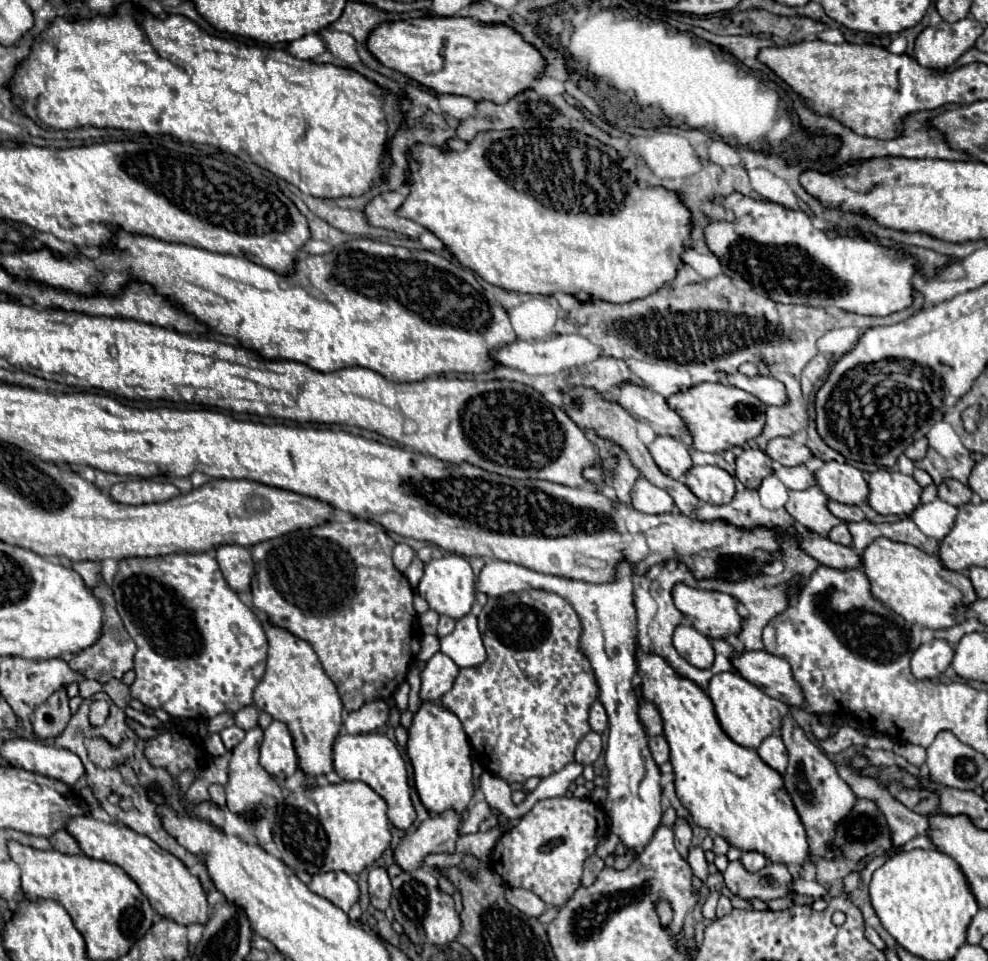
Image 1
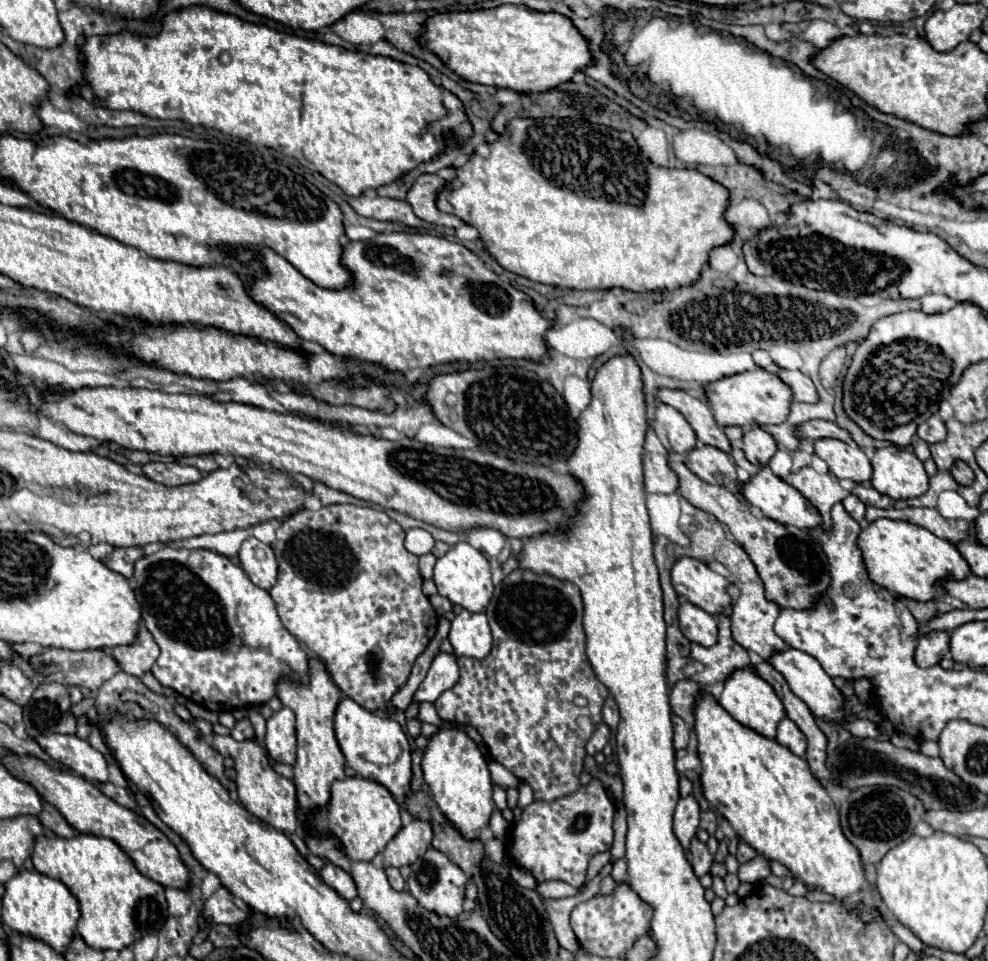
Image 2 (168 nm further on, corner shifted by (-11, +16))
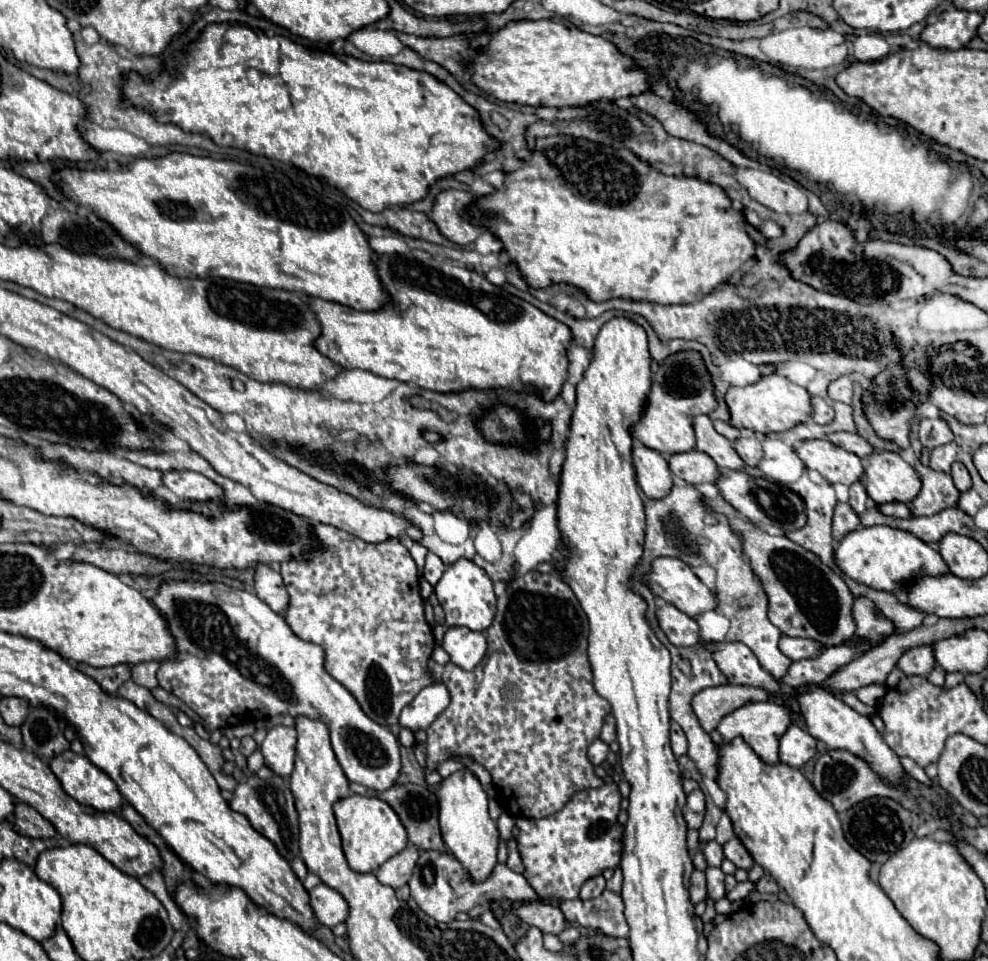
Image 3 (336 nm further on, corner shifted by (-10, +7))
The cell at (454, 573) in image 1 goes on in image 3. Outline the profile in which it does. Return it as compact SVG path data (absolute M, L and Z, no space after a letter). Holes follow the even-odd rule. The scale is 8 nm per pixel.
M461 557L455 563L447 565L443 577L435 585L435 595L445 611L447 625L463 625L473 631L485 631L491 625L493 613L495 613L495 593L493 593L493 581L473 561Z

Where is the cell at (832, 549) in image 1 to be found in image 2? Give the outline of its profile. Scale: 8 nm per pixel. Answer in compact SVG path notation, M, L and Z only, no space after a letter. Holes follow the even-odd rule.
M768 466L760 468L758 474L754 474L748 482L742 482L740 494L746 498L746 502L750 506L760 508L764 512L764 516L768 516L768 518L772 518L772 520L776 520L780 524L796 526L796 528L802 528L802 530L810 530L810 528L814 528L814 526L820 524L818 510L796 488L792 488L790 484L786 484L784 480L780 480L778 476L774 476Z

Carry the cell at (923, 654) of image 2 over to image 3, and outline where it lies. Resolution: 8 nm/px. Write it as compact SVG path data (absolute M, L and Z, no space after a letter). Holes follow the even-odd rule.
M917 647L917 649L909 649L903 653L903 657L899 659L899 669L905 675L923 675L927 677L931 673L931 669L935 667L935 653L933 647Z

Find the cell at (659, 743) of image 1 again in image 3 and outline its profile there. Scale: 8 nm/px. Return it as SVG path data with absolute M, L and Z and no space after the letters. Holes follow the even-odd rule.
M671 721L671 747L677 757L687 753L687 737L685 737L683 729L679 727L679 723L675 723L675 721Z

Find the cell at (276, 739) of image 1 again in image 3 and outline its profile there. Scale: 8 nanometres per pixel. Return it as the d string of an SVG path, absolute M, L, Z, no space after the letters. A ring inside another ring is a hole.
M277 725L267 731L265 741L261 743L261 753L265 757L265 765L275 771L279 777L289 777L295 763L295 743L297 731L293 727Z

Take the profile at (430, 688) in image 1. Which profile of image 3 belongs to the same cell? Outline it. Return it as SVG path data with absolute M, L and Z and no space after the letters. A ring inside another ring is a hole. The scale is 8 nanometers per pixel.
M441 681L423 687L415 699L401 711L399 723L411 731L427 729L435 717L449 705L451 695Z

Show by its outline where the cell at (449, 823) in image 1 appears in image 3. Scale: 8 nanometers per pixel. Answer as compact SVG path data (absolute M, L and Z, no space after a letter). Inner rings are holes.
M405 847L401 853L393 855L391 859L387 859L379 869L377 869L377 879L393 889L405 885L413 873L413 867L419 859L419 851Z

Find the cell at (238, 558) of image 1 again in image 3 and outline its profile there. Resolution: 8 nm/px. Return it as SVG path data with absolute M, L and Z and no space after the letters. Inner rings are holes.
M257 563L253 587L255 587L255 595L261 601L265 601L275 613L285 613L289 595L285 593L285 585L277 569L273 569L267 563Z

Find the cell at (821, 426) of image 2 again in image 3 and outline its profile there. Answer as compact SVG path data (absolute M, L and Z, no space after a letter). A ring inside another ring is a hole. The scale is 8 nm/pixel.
M829 433L827 439L839 447L843 447L845 451L859 455L859 457L865 457L873 451L873 447L863 437L859 437L857 433Z

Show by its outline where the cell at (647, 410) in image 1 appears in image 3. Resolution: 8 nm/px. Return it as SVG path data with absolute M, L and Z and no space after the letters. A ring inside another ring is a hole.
M697 415L693 419L693 429L697 437L697 449L713 457L719 469L743 469L745 463L733 449L733 445L715 431L711 419L707 415Z

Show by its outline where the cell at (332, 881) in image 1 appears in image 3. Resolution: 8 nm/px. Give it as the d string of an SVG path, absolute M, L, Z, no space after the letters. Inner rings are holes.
M319 883L309 891L311 895L311 907L317 915L317 921L325 927L333 927L341 921L347 919L349 915L349 905L343 899L343 895L335 889L331 889L325 883Z

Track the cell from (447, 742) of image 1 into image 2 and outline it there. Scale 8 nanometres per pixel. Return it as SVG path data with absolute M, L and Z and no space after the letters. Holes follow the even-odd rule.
M440 730L428 740L422 770L432 798L442 814L466 840L478 840L482 830L488 828L490 816L494 812L492 780L478 746L462 730Z

